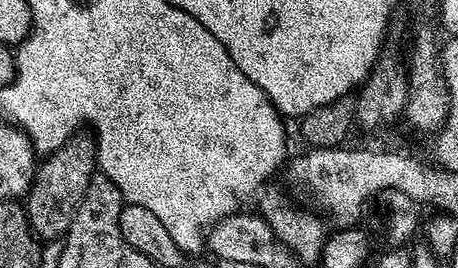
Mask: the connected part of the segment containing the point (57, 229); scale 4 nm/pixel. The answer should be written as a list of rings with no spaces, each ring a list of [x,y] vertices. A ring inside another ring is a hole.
[[[84,133],[73,134],[64,145],[39,163],[36,179],[32,181],[26,195],[28,223],[31,224],[37,239],[60,240],[67,235],[74,212],[82,200],[82,192],[86,192],[90,180],[94,177],[94,171],[97,169],[96,144],[91,133]]]

